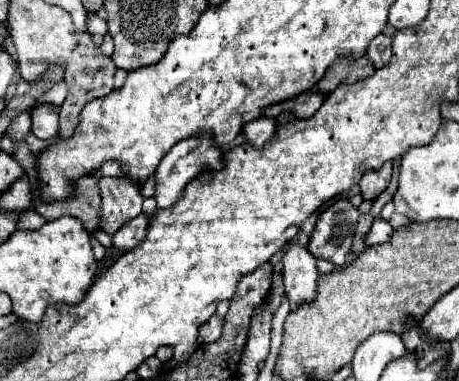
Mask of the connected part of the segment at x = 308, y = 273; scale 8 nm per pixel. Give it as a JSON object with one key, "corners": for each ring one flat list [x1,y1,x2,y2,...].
{"corners":[[290,243,282,255,282,279,286,287,286,295,290,297,292,311,298,303,314,299,316,293,316,259,310,251,300,243]]}

